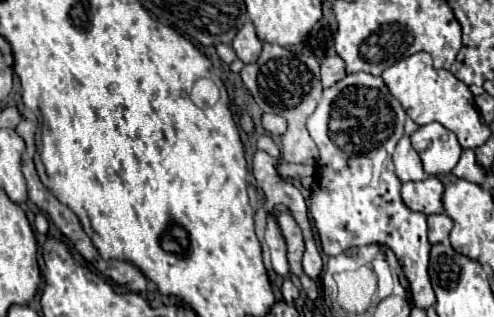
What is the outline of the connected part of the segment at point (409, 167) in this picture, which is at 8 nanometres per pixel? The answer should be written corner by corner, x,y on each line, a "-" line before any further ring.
405,134
395,152
393,152
393,162
395,162
395,170
401,182
409,182
409,180
423,180
427,178
423,166
421,166
421,158
415,152
415,148
411,146
411,138

